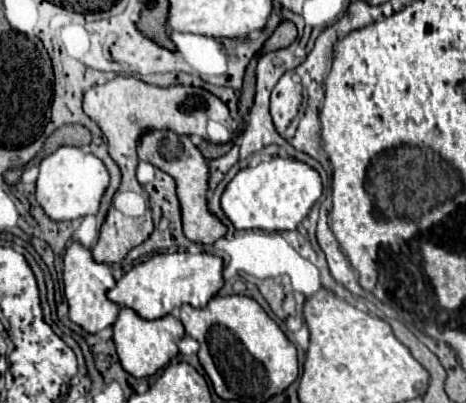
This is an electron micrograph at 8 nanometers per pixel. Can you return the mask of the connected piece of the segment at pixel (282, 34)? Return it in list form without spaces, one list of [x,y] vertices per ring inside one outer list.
[[[283,22],[283,24],[273,32],[273,36],[267,40],[267,44],[263,46],[263,52],[267,54],[267,52],[275,52],[275,50],[281,50],[281,48],[287,48],[287,46],[291,46],[291,44],[295,42],[295,38],[297,38],[297,28],[295,28],[295,24]]]

